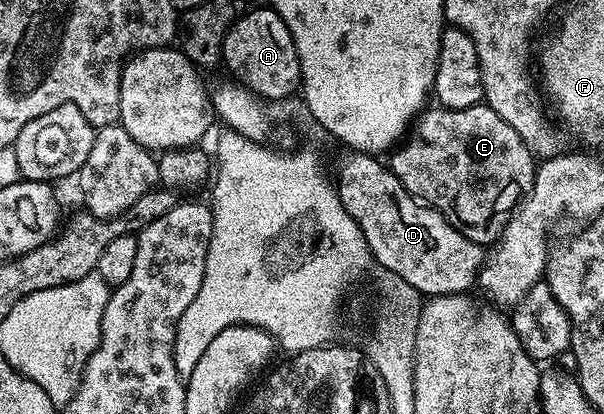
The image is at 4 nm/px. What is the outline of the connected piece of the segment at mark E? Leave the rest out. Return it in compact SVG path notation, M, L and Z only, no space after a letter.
M434 105L415 118L408 134L389 152L388 166L408 193L428 207L433 207L468 241L490 245L506 227L522 196L532 189L536 170L535 152L522 140L520 133L492 108L477 105L450 109Z

